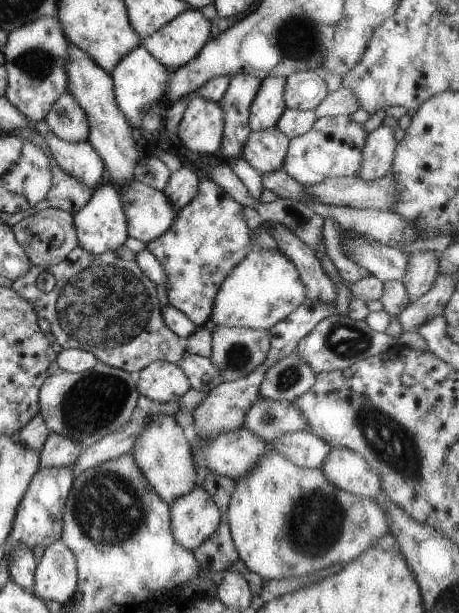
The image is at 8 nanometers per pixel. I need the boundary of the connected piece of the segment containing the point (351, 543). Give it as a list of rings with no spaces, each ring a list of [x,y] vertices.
[[[270,447],[256,460],[256,463],[246,475],[235,480],[235,488],[229,499],[223,518],[228,524],[237,557],[244,562],[248,571],[256,573],[262,580],[282,579],[283,577],[294,577],[300,580],[301,577],[308,576],[308,573],[312,574],[314,571],[320,571],[320,569],[324,569],[324,567],[328,567],[328,565],[332,565],[332,563],[346,564],[357,555],[360,555],[365,549],[376,545],[377,539],[383,534],[389,533],[385,511],[373,499],[359,498],[347,491],[338,489],[324,477],[320,469],[301,468]]]

